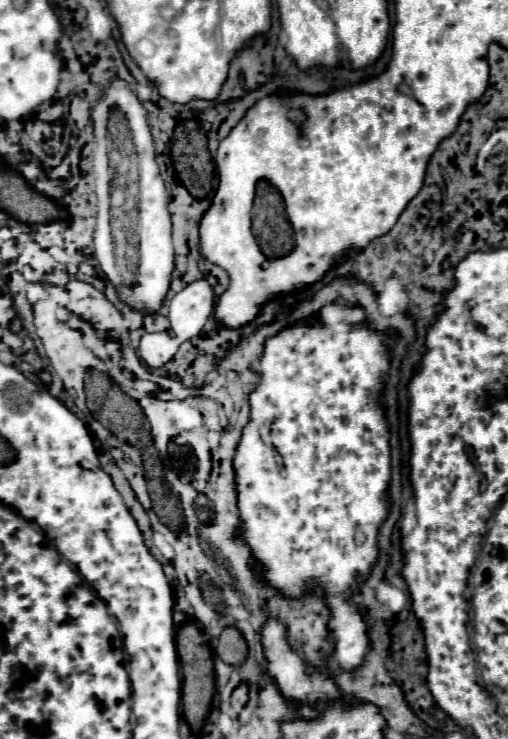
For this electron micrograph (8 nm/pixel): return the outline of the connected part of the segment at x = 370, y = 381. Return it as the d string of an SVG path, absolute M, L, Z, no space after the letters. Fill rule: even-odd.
M338 302L326 304L322 308L320 324L302 322L266 340L264 354L254 364L260 382L250 394L252 422L244 428L234 456L244 540L264 564L266 572L262 574L274 588L280 588L286 594L300 594L306 584L326 588L326 602L332 610L332 662L336 662L338 670L354 670L368 652L368 634L362 614L350 606L346 594L368 576L370 566L378 556L378 528L388 514L386 490L390 482L390 430L378 404L378 394L384 388L382 374L388 370L388 364L386 336L366 328L362 310ZM260 420L274 420L274 446L270 440L262 438ZM274 448L282 456L284 476L276 462Z

